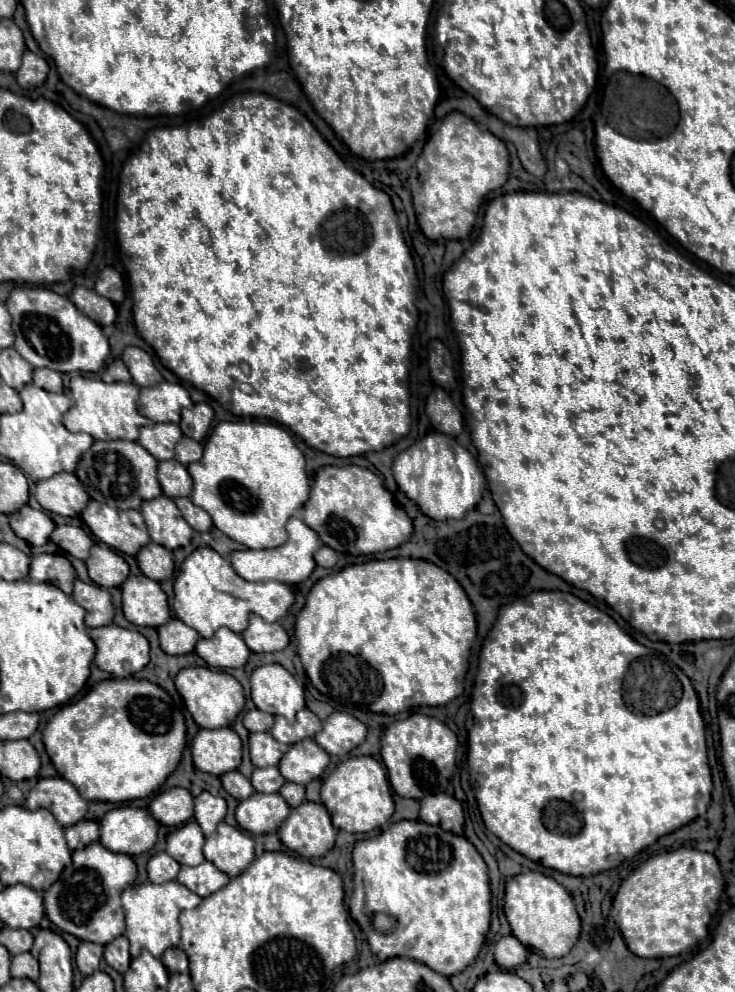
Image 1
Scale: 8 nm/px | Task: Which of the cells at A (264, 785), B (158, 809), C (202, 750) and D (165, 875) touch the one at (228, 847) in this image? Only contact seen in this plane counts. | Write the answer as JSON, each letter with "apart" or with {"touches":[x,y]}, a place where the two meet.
{"A":"apart","B":"apart","C":"apart","D":"apart"}

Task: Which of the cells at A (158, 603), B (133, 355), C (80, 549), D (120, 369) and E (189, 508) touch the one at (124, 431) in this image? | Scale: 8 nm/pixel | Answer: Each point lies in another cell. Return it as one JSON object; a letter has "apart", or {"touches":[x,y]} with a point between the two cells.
{"A":"apart","B":{"touches":[136,384]},"C":"apart","D":{"touches":[113,381]},"E":"apart"}

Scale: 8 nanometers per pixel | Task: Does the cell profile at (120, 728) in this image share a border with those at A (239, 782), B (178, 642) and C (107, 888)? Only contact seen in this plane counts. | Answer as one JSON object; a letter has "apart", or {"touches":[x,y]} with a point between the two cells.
{"A":"apart","B":"apart","C":"apart"}

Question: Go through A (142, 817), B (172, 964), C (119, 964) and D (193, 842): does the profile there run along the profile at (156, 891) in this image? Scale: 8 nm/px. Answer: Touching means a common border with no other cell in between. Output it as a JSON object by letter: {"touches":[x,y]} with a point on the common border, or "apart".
{"A":"apart","B":{"touches":[171,947]},"C":{"touches":[129,945]},"D":"apart"}

